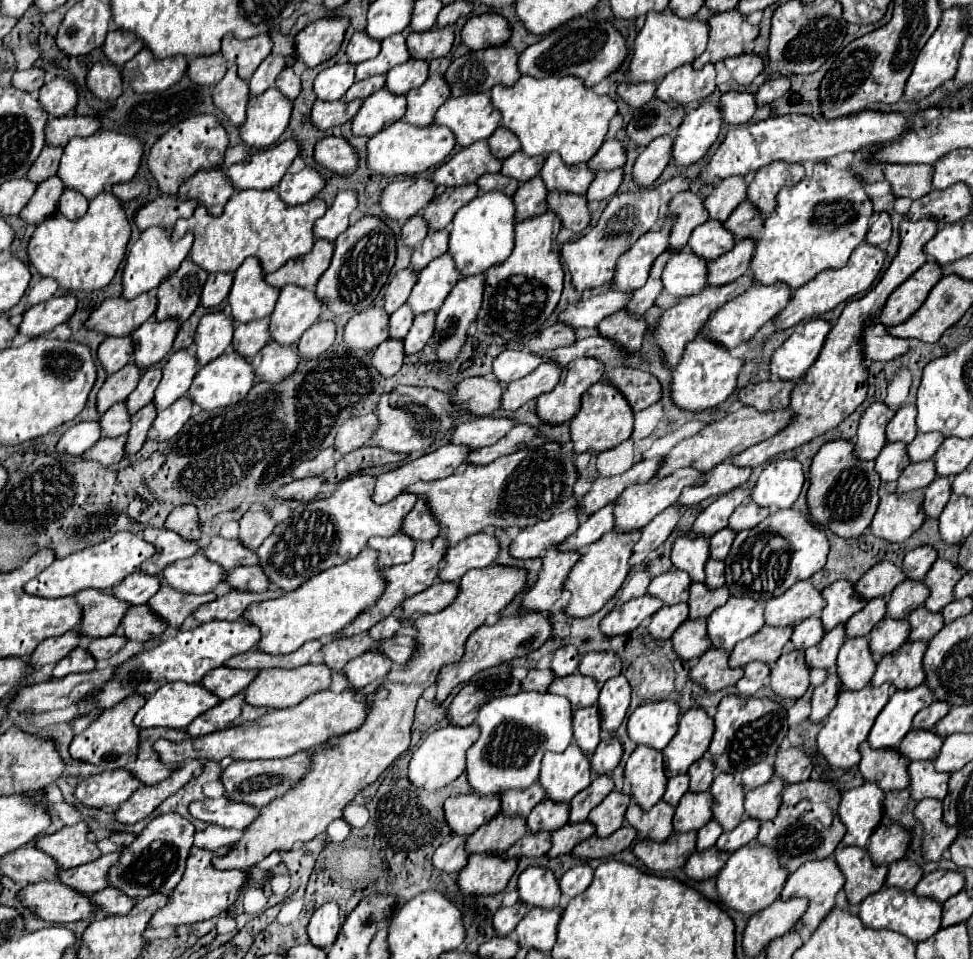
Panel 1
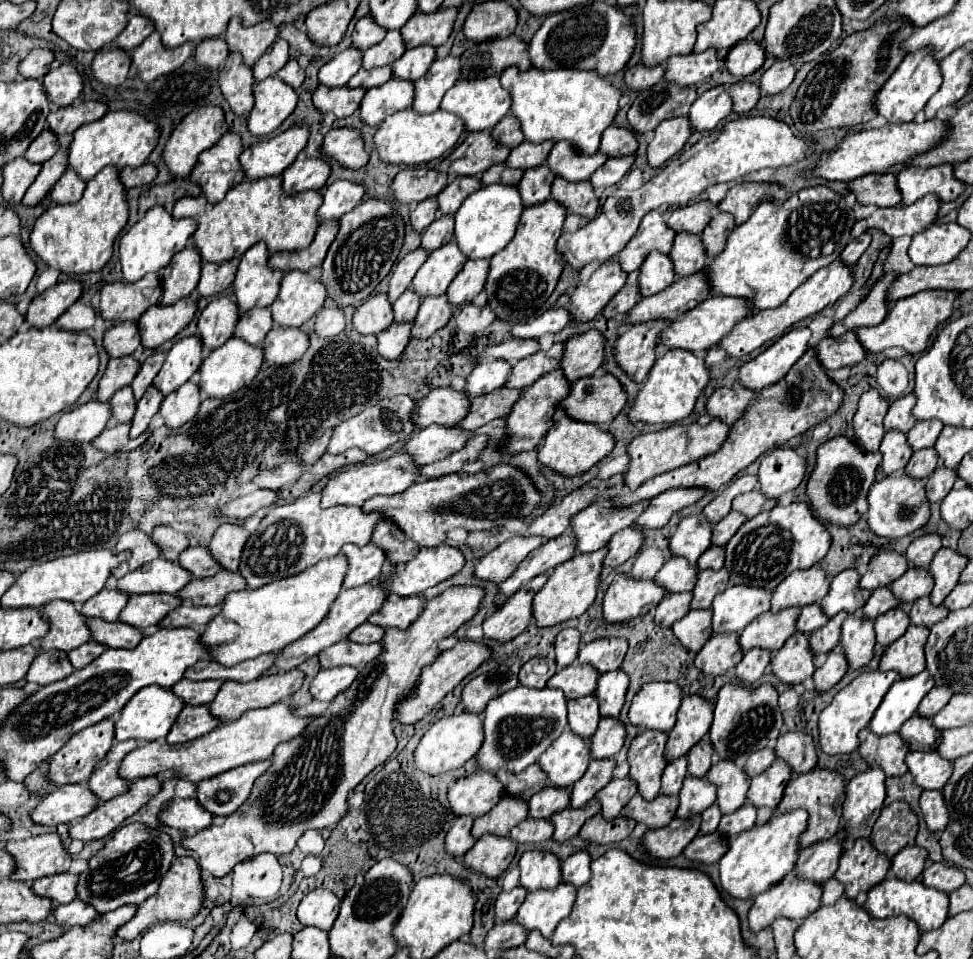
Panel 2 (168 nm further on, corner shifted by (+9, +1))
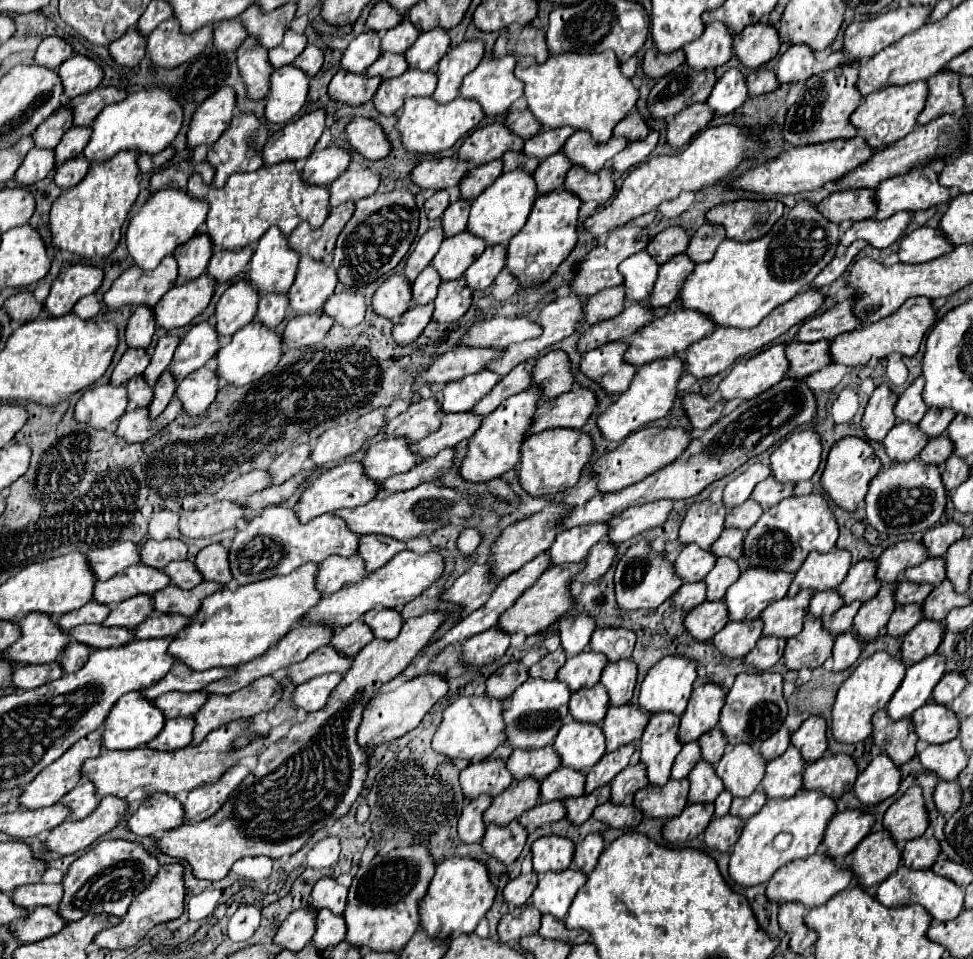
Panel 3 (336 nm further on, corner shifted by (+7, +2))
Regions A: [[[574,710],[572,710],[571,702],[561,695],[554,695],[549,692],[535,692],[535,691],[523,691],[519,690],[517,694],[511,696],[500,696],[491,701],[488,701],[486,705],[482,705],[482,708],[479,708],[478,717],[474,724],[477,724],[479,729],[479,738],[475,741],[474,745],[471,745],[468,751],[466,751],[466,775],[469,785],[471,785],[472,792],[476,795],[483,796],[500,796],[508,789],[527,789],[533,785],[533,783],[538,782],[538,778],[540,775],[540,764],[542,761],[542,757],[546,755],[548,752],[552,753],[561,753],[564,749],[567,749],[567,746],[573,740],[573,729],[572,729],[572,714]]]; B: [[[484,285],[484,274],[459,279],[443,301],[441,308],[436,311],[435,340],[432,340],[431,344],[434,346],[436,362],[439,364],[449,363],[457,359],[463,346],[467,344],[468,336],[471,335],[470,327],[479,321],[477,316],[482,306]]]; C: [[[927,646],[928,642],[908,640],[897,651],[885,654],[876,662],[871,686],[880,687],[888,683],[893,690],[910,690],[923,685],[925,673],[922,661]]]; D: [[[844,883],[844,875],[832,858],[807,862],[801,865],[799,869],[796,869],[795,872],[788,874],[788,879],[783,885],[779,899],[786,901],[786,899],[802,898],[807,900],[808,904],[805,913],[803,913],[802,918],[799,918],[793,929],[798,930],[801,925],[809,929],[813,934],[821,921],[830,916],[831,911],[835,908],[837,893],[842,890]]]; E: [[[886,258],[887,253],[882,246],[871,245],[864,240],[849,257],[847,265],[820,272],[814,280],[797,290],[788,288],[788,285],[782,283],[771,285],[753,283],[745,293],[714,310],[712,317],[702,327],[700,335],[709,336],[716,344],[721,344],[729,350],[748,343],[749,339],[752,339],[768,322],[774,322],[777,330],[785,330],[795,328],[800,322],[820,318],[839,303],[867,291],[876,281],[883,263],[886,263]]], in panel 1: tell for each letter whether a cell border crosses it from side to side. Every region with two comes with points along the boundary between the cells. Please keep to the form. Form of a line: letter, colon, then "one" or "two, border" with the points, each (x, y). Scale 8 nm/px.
A: one
B: one
C: one
D: one
E: two, border (794, 290), (786, 306), (774, 318), (774, 321)

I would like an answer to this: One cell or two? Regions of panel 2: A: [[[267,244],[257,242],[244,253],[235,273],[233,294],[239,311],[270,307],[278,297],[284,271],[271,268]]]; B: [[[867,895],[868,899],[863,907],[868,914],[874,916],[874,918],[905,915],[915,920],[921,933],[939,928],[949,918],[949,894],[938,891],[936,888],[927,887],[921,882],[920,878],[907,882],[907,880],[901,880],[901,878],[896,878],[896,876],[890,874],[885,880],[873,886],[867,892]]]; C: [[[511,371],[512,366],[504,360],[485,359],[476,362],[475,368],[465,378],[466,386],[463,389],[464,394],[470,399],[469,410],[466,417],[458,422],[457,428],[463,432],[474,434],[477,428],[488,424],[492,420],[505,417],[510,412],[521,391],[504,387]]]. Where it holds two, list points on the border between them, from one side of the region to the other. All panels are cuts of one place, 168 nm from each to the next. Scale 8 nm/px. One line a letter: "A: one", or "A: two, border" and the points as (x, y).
A: one
B: one
C: two, border (503, 387), (498, 387), (485, 394), (475, 395), (470, 399)

